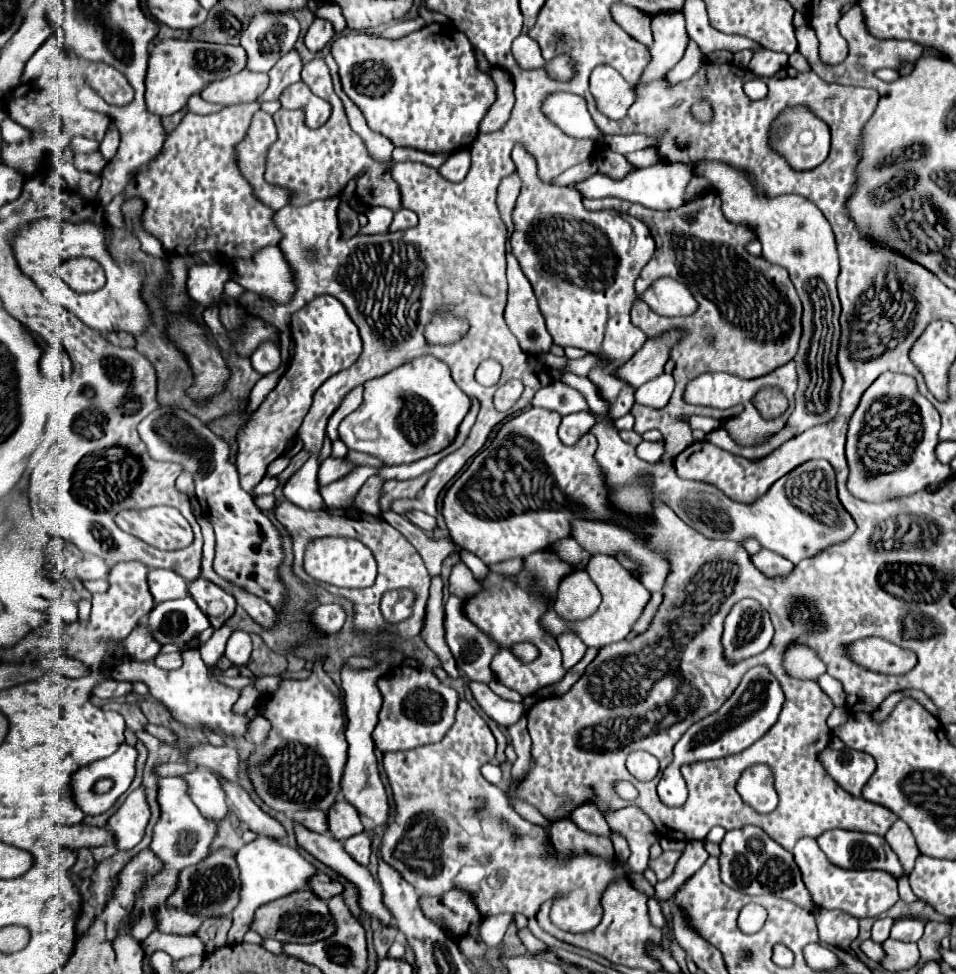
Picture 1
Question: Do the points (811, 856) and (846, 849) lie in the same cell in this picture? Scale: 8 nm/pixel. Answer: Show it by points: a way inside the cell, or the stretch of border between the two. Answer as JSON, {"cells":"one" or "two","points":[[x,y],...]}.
{"cells":"two","points":[[815,838],[818,847],[836,867],[847,870],[882,870],[890,872],[898,878]]}

